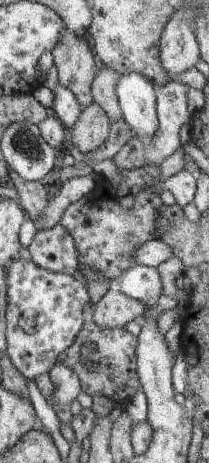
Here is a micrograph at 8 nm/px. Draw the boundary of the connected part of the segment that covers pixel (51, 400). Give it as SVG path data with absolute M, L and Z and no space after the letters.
M56 363L48 374L54 385L54 393L50 397L45 397L47 403L56 412L69 409L70 403L78 397L81 391L80 380L76 372L69 366Z

